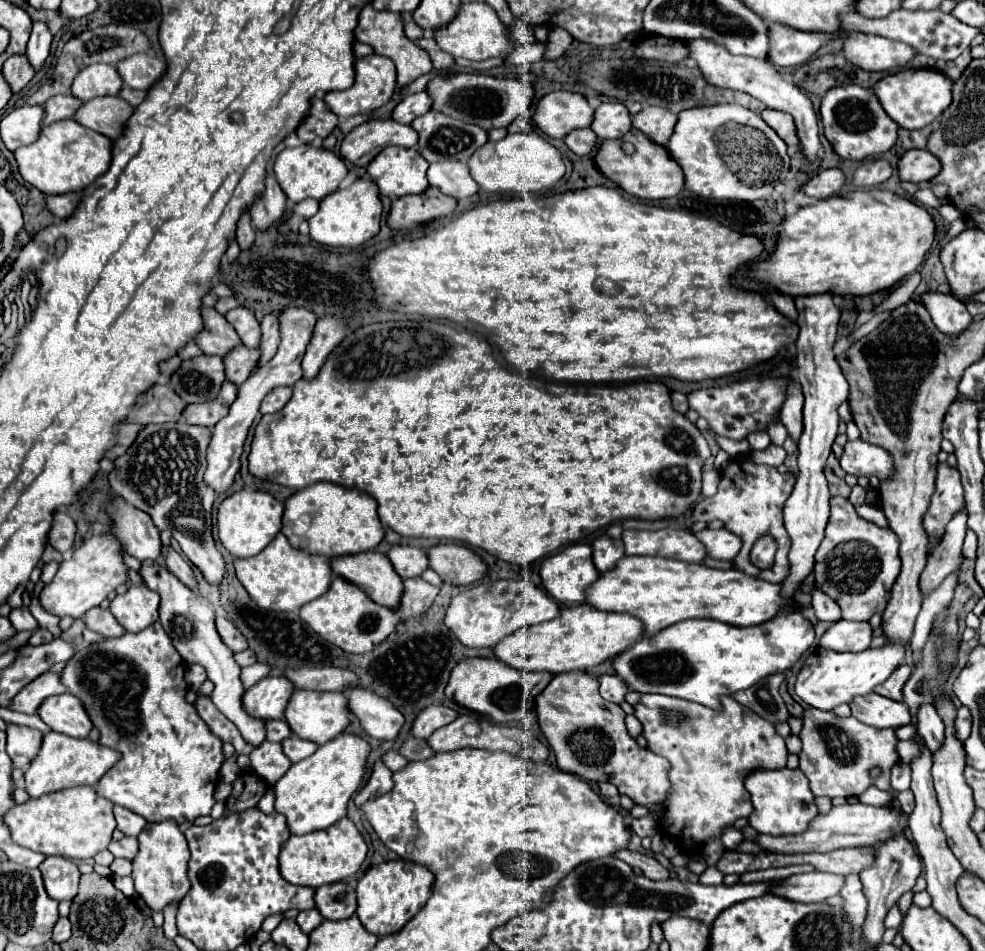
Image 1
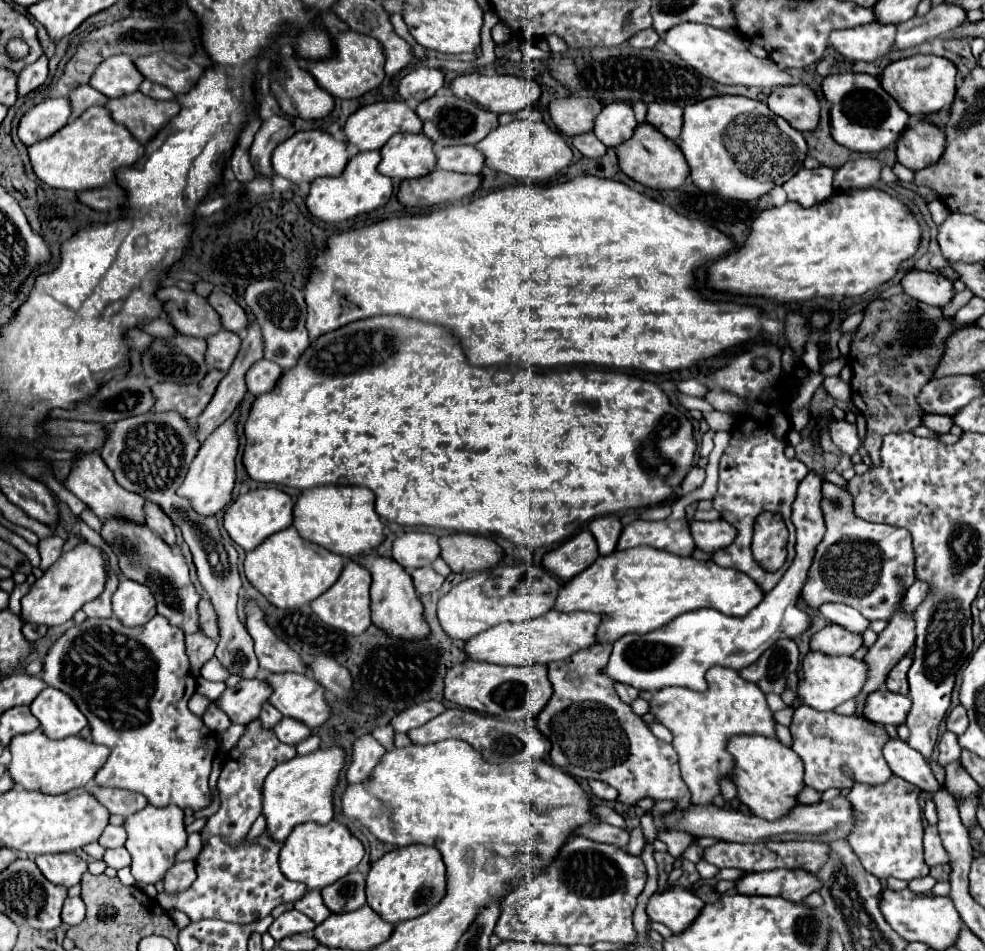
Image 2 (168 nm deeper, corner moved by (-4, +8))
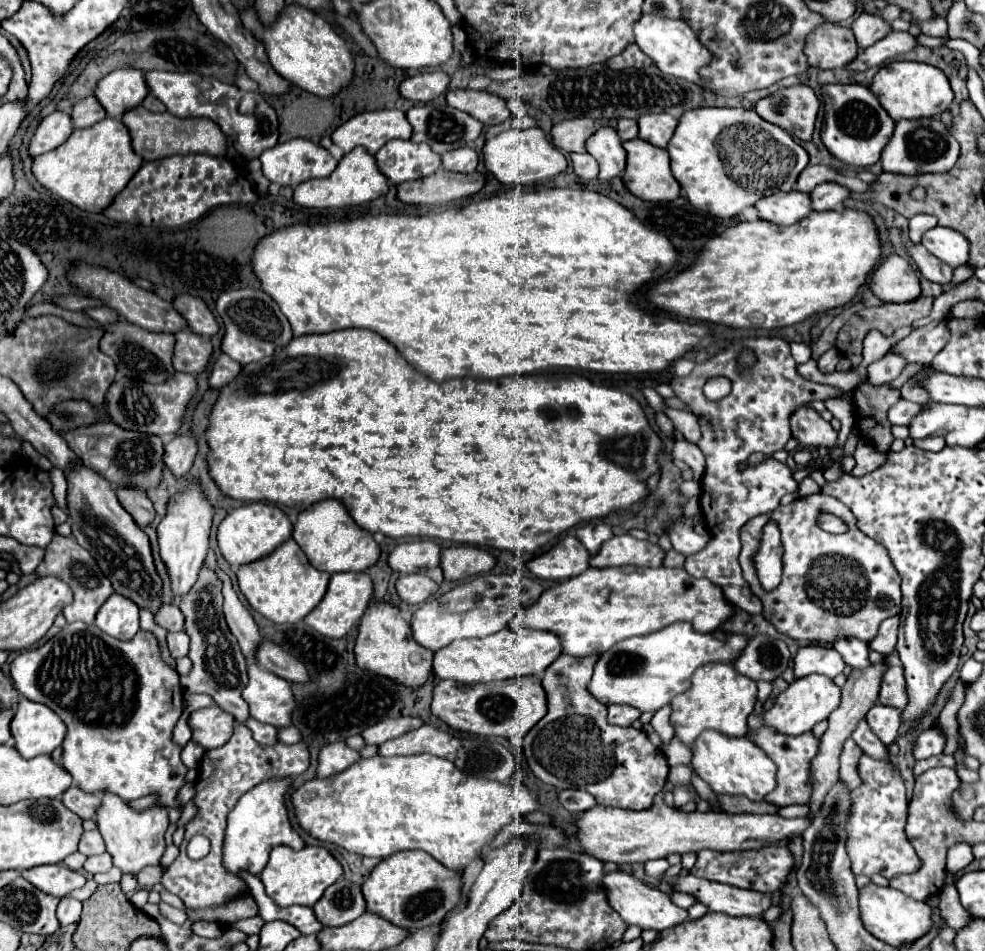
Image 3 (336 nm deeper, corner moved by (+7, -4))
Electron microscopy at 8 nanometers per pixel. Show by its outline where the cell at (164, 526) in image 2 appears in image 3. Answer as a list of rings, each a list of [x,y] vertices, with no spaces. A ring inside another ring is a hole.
[[[117,490],[117,496],[119,504],[131,514],[139,528],[147,528],[157,516],[151,500],[147,498],[147,494],[141,494],[141,490]]]

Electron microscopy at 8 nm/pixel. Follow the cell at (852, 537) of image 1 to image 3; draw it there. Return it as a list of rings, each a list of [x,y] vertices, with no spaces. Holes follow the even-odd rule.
[[[811,494],[797,498],[787,506],[779,506],[769,516],[757,516],[741,528],[740,539],[742,549],[739,563],[743,577],[749,582],[753,594],[761,598],[763,616],[785,636],[795,640],[831,642],[837,634],[849,634],[863,642],[871,642],[877,636],[879,624],[901,610],[901,578],[889,558],[889,552],[885,546],[865,536],[855,526],[855,516],[849,508],[831,496]],[[821,510],[843,516],[847,532],[829,534],[819,530],[817,514]],[[769,518],[779,524],[785,546],[785,566],[783,582],[777,590],[765,592],[757,586],[759,578],[753,558],[759,550],[759,544],[755,544],[755,534],[761,534],[763,538],[761,528]]]

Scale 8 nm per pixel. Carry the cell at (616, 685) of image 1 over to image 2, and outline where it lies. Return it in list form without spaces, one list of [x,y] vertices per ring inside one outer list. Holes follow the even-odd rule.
[[[616,682],[616,692],[618,692],[620,700],[626,702],[626,704],[632,704],[638,698],[638,690],[636,688],[626,686],[626,684],[620,684],[620,682]]]

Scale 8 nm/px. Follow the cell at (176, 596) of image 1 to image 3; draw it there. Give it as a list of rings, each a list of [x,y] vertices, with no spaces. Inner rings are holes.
[[[79,466],[67,476],[69,494],[69,522],[73,538],[79,546],[89,550],[103,574],[113,584],[113,590],[131,598],[139,608],[157,614],[163,604],[163,578],[157,574],[153,552],[147,534],[133,522],[133,518],[119,504],[117,494],[109,482],[93,474],[87,466]]]

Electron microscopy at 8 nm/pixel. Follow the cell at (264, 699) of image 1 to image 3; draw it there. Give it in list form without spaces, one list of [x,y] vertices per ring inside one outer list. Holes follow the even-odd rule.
[[[213,704],[193,712],[189,716],[189,726],[193,730],[193,740],[199,742],[205,750],[213,750],[233,736],[235,718],[233,714],[227,714],[221,706]]]

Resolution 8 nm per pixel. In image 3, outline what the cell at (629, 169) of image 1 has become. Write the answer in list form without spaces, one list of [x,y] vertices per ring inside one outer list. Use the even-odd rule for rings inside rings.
[[[641,138],[623,142],[623,148],[627,150],[627,166],[623,172],[623,184],[631,194],[635,194],[637,198],[647,200],[647,202],[669,202],[669,200],[675,200],[679,196],[681,186],[671,174],[667,150],[657,148]]]

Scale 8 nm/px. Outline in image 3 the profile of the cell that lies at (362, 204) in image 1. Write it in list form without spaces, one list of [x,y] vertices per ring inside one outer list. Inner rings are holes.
[[[351,150],[339,160],[337,170],[329,178],[309,180],[297,186],[293,194],[293,202],[303,208],[325,210],[325,208],[347,208],[347,206],[365,204],[379,198],[381,194],[387,194],[387,178],[379,172],[375,158],[371,154],[365,154],[365,150]]]

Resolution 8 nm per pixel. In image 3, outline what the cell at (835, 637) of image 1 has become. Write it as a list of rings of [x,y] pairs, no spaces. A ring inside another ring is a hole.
[[[803,646],[799,648],[797,656],[795,656],[795,678],[807,676],[807,674],[825,674],[829,678],[835,678],[843,672],[843,658],[837,650],[833,648],[825,648],[825,646]]]

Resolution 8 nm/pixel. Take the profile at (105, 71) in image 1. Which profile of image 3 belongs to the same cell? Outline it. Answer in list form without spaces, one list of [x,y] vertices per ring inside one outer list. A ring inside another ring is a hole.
[[[119,68],[101,78],[93,94],[107,110],[107,114],[117,118],[123,112],[139,106],[141,100],[147,96],[147,92],[149,90],[145,86],[141,70]]]

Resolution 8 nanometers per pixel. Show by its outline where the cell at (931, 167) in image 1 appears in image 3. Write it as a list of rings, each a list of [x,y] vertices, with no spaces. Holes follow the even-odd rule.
[[[933,118],[901,120],[895,126],[893,138],[881,152],[881,164],[885,172],[893,174],[927,174],[927,172],[945,172],[959,158],[959,144],[949,134],[943,122]]]

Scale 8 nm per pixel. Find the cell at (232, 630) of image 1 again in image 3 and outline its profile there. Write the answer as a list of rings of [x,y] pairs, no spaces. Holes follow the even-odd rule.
[[[165,604],[161,606],[161,614],[155,616],[155,622],[163,626],[167,632],[183,632],[185,630],[185,616],[179,606]]]

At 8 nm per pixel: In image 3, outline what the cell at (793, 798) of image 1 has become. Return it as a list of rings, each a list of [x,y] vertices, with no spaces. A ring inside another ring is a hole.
[[[707,730],[705,734],[701,734],[701,738],[697,738],[693,746],[691,764],[715,794],[747,796],[753,802],[765,802],[767,794],[777,788],[775,762],[749,738],[729,738],[725,734]]]

